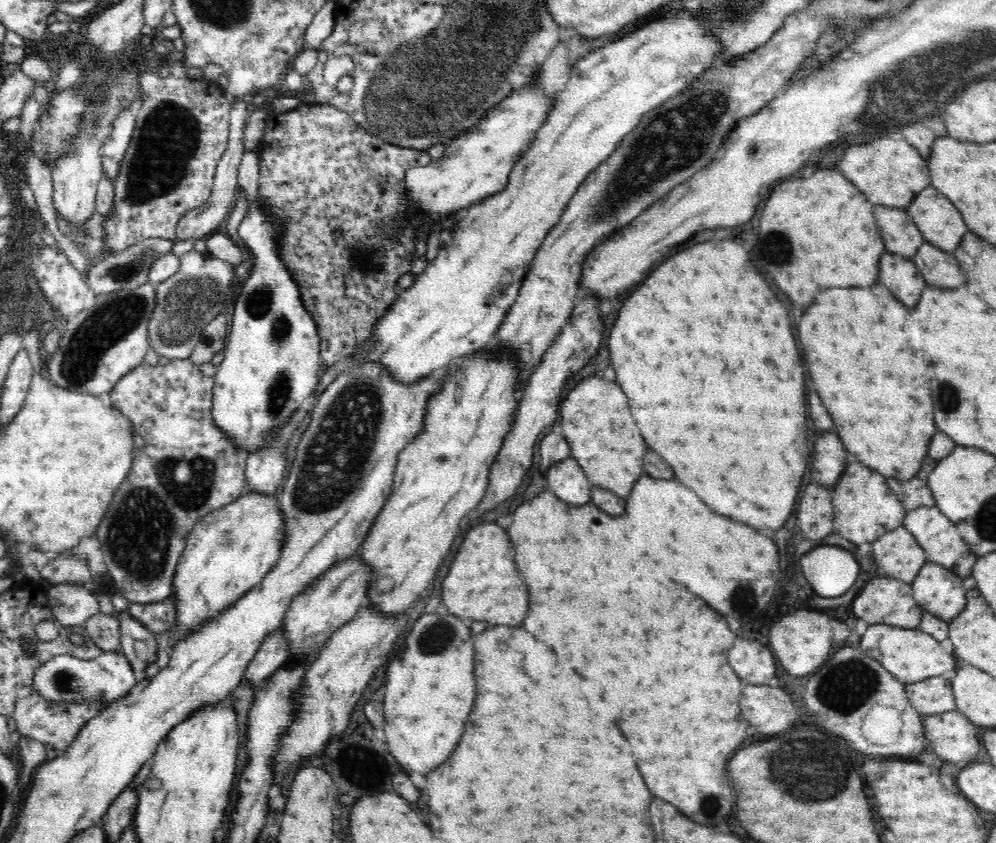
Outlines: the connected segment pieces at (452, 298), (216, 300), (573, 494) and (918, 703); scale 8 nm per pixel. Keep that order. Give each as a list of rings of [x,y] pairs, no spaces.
[[[680,9],[676,10],[674,16],[670,18],[653,17],[648,24],[642,28],[634,29],[621,40],[606,44],[606,46],[602,46],[602,48],[597,48],[576,61],[576,63],[571,66],[564,90],[555,93],[553,100],[554,106],[552,106],[552,110],[548,112],[548,116],[546,116],[543,125],[536,131],[529,147],[521,154],[519,161],[512,167],[505,189],[492,196],[486,197],[479,203],[470,205],[461,213],[460,218],[462,218],[462,220],[458,220],[458,228],[452,233],[449,248],[440,249],[436,258],[428,264],[422,273],[416,276],[418,280],[416,280],[410,288],[401,290],[396,302],[388,307],[388,310],[384,312],[382,318],[378,318],[378,322],[376,322],[376,326],[374,326],[374,330],[372,330],[372,334],[376,333],[378,335],[378,341],[375,347],[369,352],[355,352],[354,355],[356,358],[358,358],[360,362],[376,361],[376,363],[380,363],[382,367],[386,367],[386,369],[392,373],[392,377],[396,377],[396,381],[409,385],[430,373],[439,375],[440,372],[448,366],[448,362],[450,362],[452,358],[456,358],[456,356],[464,356],[464,354],[472,355],[486,348],[486,346],[494,340],[498,327],[508,312],[508,309],[511,309],[512,303],[517,297],[518,289],[521,287],[524,275],[528,272],[529,264],[532,262],[536,252],[538,252],[541,242],[548,234],[548,231],[559,221],[560,215],[564,212],[565,206],[580,186],[580,183],[588,176],[589,172],[592,172],[597,166],[600,166],[600,163],[604,162],[604,159],[608,158],[609,154],[612,154],[612,151],[618,146],[618,143],[633,128],[639,125],[640,119],[644,114],[650,112],[650,110],[654,110],[654,108],[658,108],[658,106],[664,105],[664,102],[668,102],[667,100],[674,98],[677,94],[686,90],[689,84],[695,81],[705,70],[715,66],[717,56],[723,49],[719,42],[720,39],[714,37],[712,30],[705,26],[701,14],[682,11]]]
[[[190,250],[188,254],[180,256],[181,268],[170,278],[155,285],[155,307],[148,319],[148,344],[158,356],[166,356],[170,360],[188,359],[202,338],[205,326],[212,321],[224,308],[224,301],[230,294],[230,282],[234,280],[234,265],[214,257],[212,253],[200,254]]]
[[[573,457],[550,466],[546,474],[546,482],[547,489],[564,502],[570,502],[574,506],[582,506],[590,502],[592,485]]]
[[[930,677],[903,685],[908,702],[922,715],[950,712],[957,708],[949,677]]]

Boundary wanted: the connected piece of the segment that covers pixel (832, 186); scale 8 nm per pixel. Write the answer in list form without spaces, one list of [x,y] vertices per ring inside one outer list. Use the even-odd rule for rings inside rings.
[[[816,170],[810,178],[778,184],[764,204],[754,264],[774,280],[798,308],[810,306],[822,288],[870,286],[878,278],[878,262],[886,252],[872,204],[838,170]]]

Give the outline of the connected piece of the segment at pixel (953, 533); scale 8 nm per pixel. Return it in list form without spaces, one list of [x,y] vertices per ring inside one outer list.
[[[919,506],[905,513],[903,527],[912,534],[916,542],[924,549],[928,561],[945,566],[962,578],[971,574],[978,556],[969,549],[956,525],[944,516],[940,509],[936,506]]]

